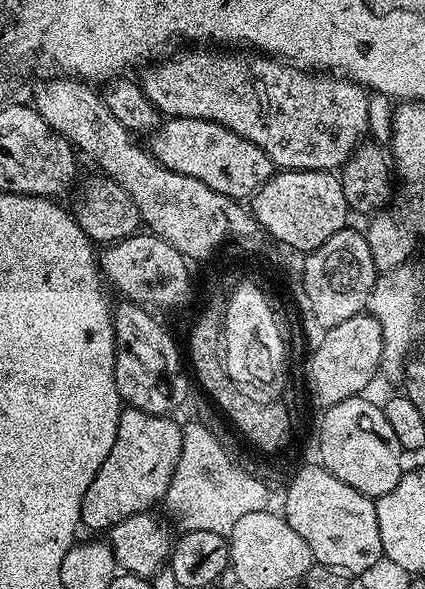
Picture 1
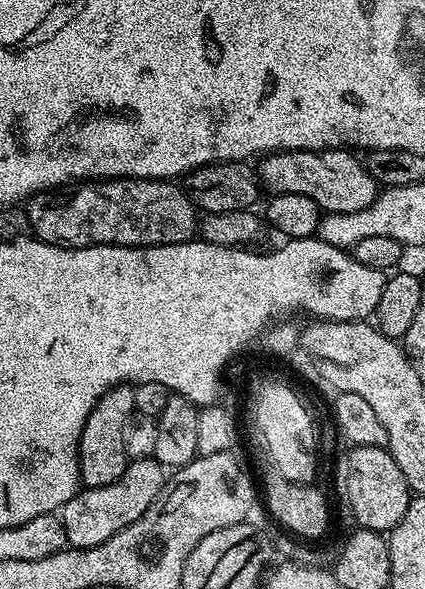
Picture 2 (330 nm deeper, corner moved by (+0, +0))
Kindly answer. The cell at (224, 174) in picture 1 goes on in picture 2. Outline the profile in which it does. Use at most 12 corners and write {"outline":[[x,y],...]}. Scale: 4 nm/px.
{"outline":[[343,148],[274,152],[258,164],[269,193],[306,194],[325,213],[378,195]]}

